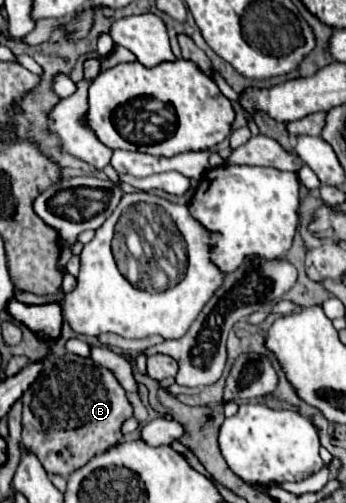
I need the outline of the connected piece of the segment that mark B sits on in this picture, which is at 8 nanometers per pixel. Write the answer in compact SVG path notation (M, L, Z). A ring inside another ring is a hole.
M64 353L62 357L44 363L36 381L22 395L22 405L22 445L40 459L48 473L56 473L62 477L70 477L94 455L114 447L122 439L122 423L134 417L134 409L116 375L100 363L94 363L92 357L80 357L74 353Z

